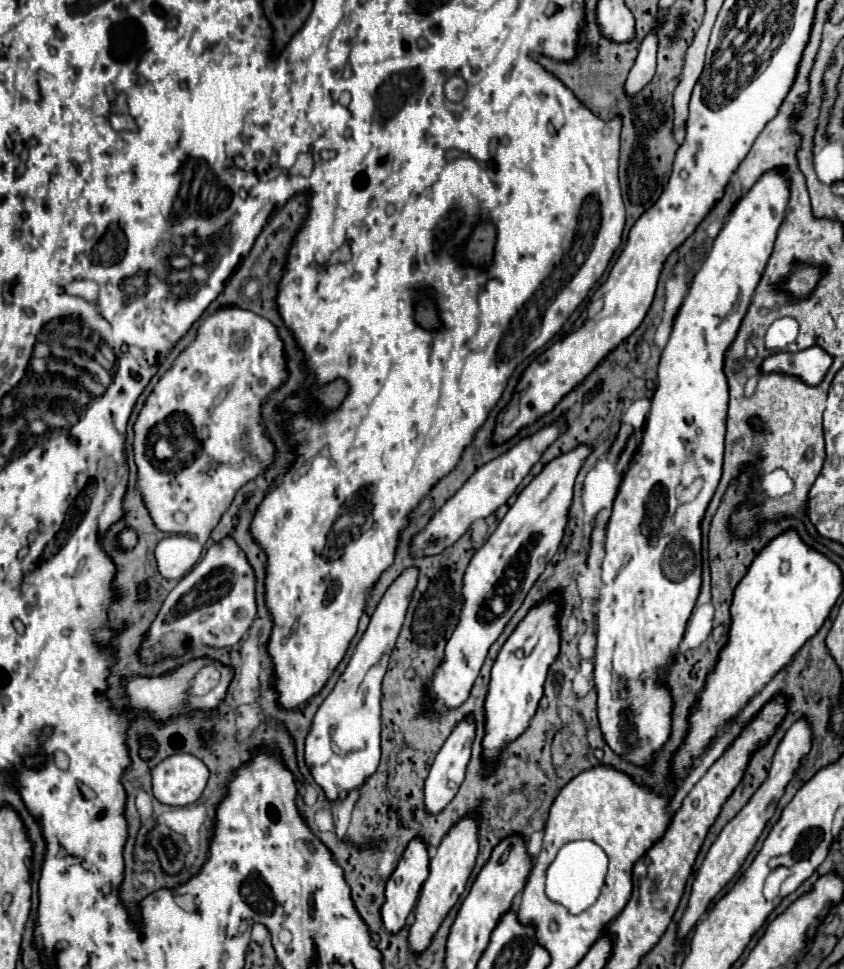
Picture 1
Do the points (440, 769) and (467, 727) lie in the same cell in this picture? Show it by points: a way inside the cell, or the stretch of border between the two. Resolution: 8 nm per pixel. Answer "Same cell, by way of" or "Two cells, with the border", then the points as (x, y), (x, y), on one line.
Same cell, by way of (452, 754)

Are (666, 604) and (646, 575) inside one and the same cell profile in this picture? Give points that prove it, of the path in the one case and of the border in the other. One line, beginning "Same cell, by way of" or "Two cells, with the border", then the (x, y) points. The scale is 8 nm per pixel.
Same cell, by way of (656, 595)

